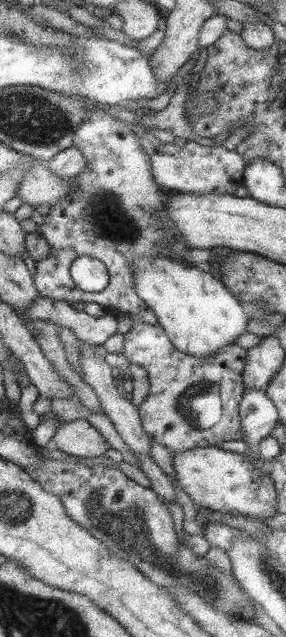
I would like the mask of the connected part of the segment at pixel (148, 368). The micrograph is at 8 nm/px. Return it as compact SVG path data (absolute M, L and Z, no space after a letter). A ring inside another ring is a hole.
M137 322L123 334L123 349L119 353L129 363L139 365L147 372L149 395L136 407L139 409L145 433L152 441L163 445L170 455L200 447L219 447L222 441L243 439L239 407L245 391L243 377L241 377L245 357L247 357L245 349L235 343L229 343L217 349L209 357L193 357L177 350L168 340L164 329L158 324L147 325L147 323Z

